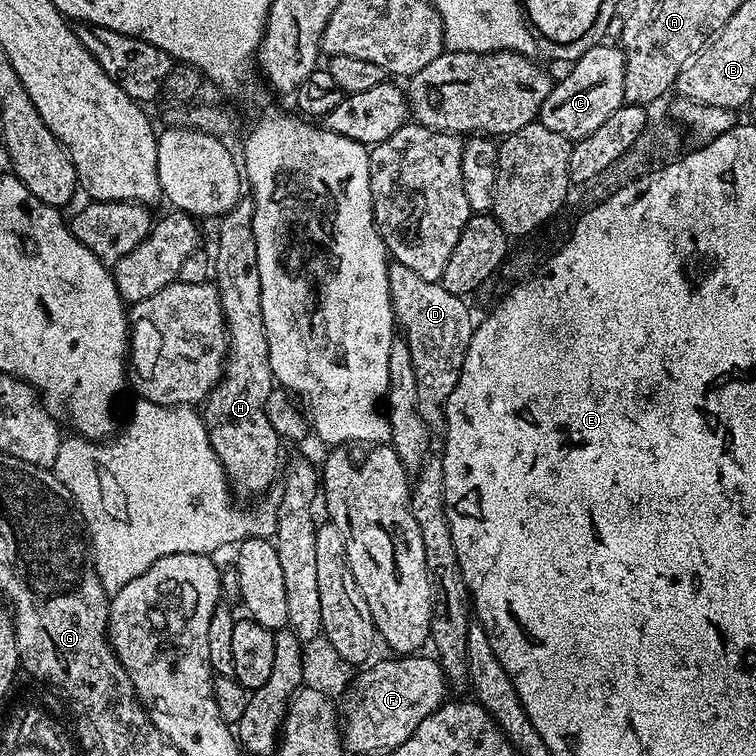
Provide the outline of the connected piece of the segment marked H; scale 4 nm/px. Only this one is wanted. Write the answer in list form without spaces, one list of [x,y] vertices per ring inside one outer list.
[[[241,198],[226,215],[219,217],[218,224],[214,283],[224,311],[224,325],[228,327],[228,359],[220,380],[203,401],[202,415],[210,446],[214,446],[214,454],[218,454],[222,462],[231,491],[237,497],[252,496],[270,487],[275,476],[277,479],[282,441],[274,426],[270,426],[268,417],[268,399],[272,396],[274,381],[266,326],[262,322],[262,282],[258,278],[258,246],[254,246],[251,199]]]

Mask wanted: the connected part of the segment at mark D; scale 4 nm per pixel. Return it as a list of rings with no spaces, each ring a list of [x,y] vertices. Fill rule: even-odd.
[[[389,263],[390,312],[400,323],[402,338],[410,346],[410,358],[414,358],[414,379],[418,381],[418,414],[433,433],[444,432],[444,411],[450,398],[450,390],[458,386],[462,374],[462,362],[466,362],[466,350],[474,327],[474,319],[468,313],[465,297],[450,294],[439,282],[426,282],[418,278],[410,266]]]

